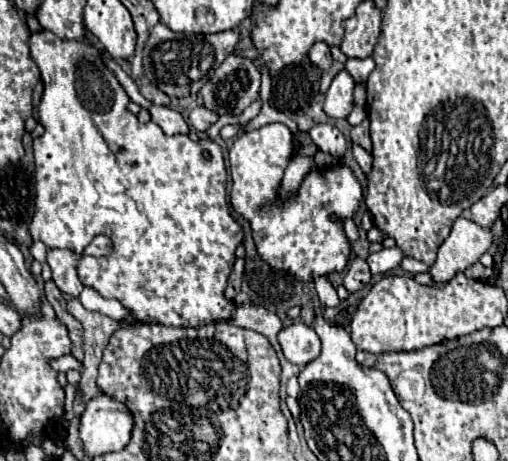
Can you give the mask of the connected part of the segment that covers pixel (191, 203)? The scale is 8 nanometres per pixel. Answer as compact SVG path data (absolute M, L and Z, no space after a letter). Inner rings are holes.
M50 31L32 33L30 37L30 55L34 63L40 69L42 81L44 81L44 95L38 107L40 123L44 127L44 135L34 139L34 159L36 159L36 211L30 223L30 235L34 241L42 241L48 245L48 249L72 249L76 253L82 253L84 247L96 237L96 235L108 235L112 239L112 253L108 257L88 257L84 255L78 265L78 277L86 287L96 289L102 297L118 299L126 309L130 309L130 317L134 321L142 323L162 323L170 327L198 327L202 323L216 323L220 319L230 319L234 313L234 301L224 297L224 289L228 283L228 275L232 271L232 265L236 261L236 245L242 241L244 231L240 223L234 221L230 213L228 199L226 199L226 181L228 173L224 167L224 157L220 145L216 145L212 139L192 141L188 135L174 135L166 137L162 129L156 123L140 123L134 113L126 109L130 103L130 97L114 77L114 73L102 63L100 59L100 47L92 45L90 41L62 41L54 37ZM200 151L208 151L212 159L204 159Z

